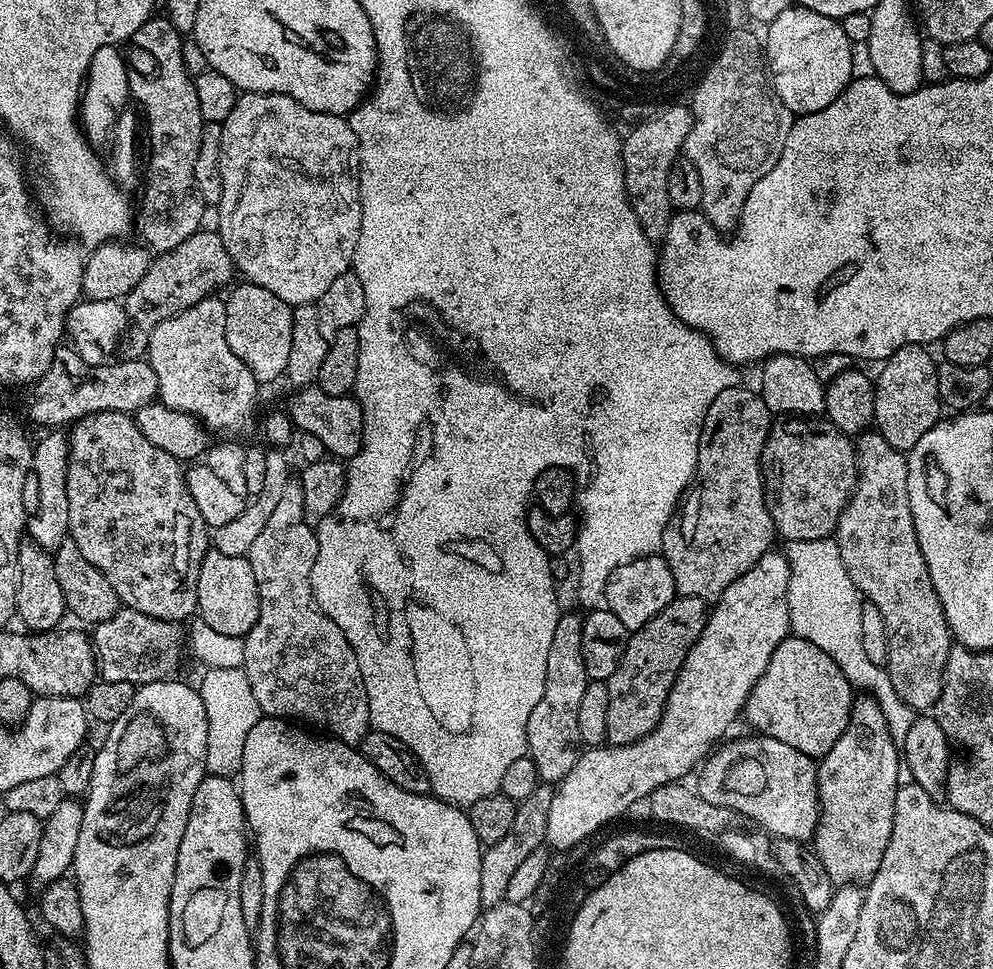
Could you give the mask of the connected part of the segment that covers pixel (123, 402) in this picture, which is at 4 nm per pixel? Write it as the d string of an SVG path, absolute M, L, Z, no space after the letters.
M147 359L120 360L117 364L105 362L91 369L92 376L82 375L75 363L70 366L70 382L80 384L80 388L70 392L70 419L75 422L81 416L89 416L91 412L126 412L135 414L139 408L153 403L157 399L160 386L158 378Z

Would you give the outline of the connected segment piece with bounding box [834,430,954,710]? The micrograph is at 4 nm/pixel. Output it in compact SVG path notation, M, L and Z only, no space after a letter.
M879 430L861 432L855 446L856 491L840 515L834 539L854 586L886 622L886 667L898 698L913 710L932 710L944 689L944 671L954 637L918 542L910 510L908 458Z

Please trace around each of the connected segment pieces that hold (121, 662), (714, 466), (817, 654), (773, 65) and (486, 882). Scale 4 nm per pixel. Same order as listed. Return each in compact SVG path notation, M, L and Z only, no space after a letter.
M121 608L92 632L98 670L106 681L128 681L137 686L171 677L185 650L186 632L177 621L151 618L133 608Z
M743 386L727 388L710 402L700 435L695 477L679 505L674 522L664 529L662 555L670 566L670 574L674 574L674 586L679 595L715 602L730 582L742 578L746 570L756 565L758 558L773 551L772 539L777 539L778 533L766 506L764 475L760 469L762 450L773 423L774 413L768 409L759 391L751 392Z
M790 634L774 650L766 670L754 682L742 716L756 727L753 729L757 733L778 738L778 742L786 742L786 746L794 746L807 756L823 758L846 730L853 699L852 684L834 658L822 654L814 642Z
M793 6L782 10L778 18L767 25L766 67L772 82L772 88L782 98L782 102L793 114L805 116L811 112L822 110L834 102L853 81L851 74L851 50L853 44L846 38L846 30L842 30L839 20L832 20L826 14L818 14L809 8Z
M536 787L534 794L530 794L530 798L517 803L514 826L510 826L510 834L506 834L502 842L489 844L483 849L480 857L480 902L485 909L505 903L507 896L504 895L507 894L512 879L523 869L526 858L530 858L532 851L545 843L544 827L550 814L553 795L551 787Z

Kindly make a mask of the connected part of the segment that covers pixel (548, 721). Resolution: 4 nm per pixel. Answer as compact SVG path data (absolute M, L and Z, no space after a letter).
M561 615L554 630L554 642L550 642L550 654L546 657L546 686L534 714L530 714L528 723L528 751L536 767L536 775L541 781L559 782L570 774L570 770L579 758L582 745L578 734L578 705L582 703L582 694L590 682L586 666L582 662L583 619L578 615Z

